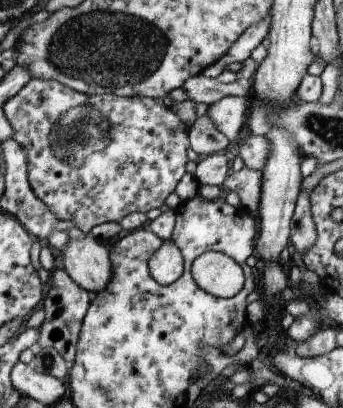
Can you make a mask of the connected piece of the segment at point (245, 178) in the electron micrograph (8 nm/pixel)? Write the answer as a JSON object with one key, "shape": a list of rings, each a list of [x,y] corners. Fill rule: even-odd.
{"shape":[[[244,166],[240,171],[234,171],[221,184],[226,190],[233,190],[242,198],[242,205],[248,212],[258,214],[260,208],[260,194],[262,194],[262,178],[256,170]]]}

